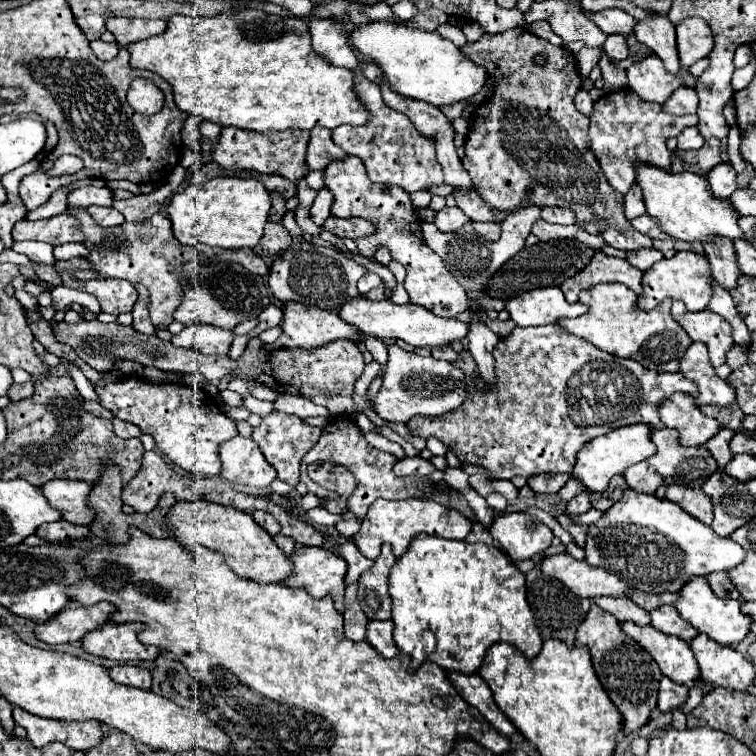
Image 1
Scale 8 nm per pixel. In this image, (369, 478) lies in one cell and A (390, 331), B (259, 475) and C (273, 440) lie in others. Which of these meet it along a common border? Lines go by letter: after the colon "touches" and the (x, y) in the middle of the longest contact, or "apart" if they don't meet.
A: apart
B: apart
C: touches (306, 452)

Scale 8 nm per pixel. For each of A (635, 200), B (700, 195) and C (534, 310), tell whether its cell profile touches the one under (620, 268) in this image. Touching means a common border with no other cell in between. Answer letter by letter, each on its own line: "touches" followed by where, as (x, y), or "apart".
A: apart
B: apart
C: touches (565, 297)

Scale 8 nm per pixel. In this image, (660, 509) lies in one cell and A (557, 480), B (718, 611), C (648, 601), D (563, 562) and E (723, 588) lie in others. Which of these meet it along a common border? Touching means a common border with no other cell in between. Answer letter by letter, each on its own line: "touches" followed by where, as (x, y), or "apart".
A: apart
B: touches (689, 579)
C: touches (653, 592)
D: touches (609, 572)
E: touches (716, 572)

